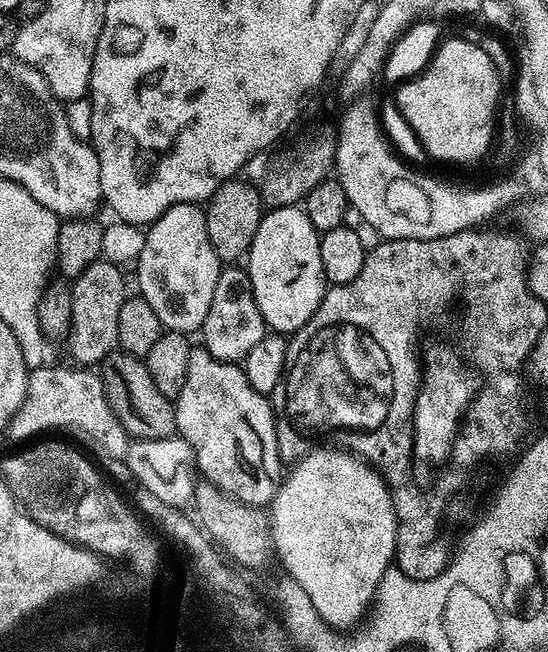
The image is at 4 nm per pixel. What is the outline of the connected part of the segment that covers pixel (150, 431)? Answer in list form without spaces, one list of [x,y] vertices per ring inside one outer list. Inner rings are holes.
[[[113,354],[108,357],[103,368],[104,393],[108,395],[108,401],[116,416],[122,422],[122,426],[128,431],[129,437],[138,440],[161,440],[167,436],[177,435],[175,403],[168,400],[166,394],[162,394],[162,390],[158,390],[158,386],[154,386],[154,378],[150,378],[150,370],[147,363],[141,357]]]

